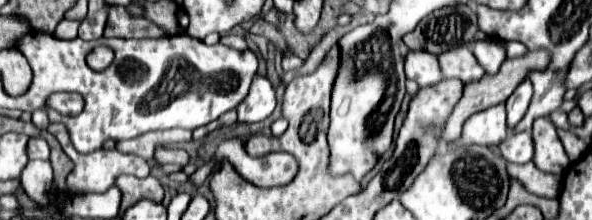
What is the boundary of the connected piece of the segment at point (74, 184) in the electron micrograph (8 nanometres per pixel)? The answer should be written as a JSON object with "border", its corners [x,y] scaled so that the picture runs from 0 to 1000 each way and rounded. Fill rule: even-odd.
{"border":[[[86,559],[83,568],[83,595],[96,623],[96,641],[103,650],[106,686],[113,695],[113,714],[123,732],[123,777],[117,786],[113,805],[113,832],[117,832],[117,868],[120,877],[177,877],[177,859],[184,859],[194,814],[201,795],[225,795],[231,809],[247,809],[255,768],[252,768],[252,741],[242,723],[242,714],[231,714],[231,705],[218,705],[218,695],[204,695],[198,677],[191,686],[181,686],[181,677],[164,677],[157,695],[147,695],[147,705],[137,705],[127,686],[123,650],[117,641],[117,595],[110,586],[110,568],[103,559]]]}

